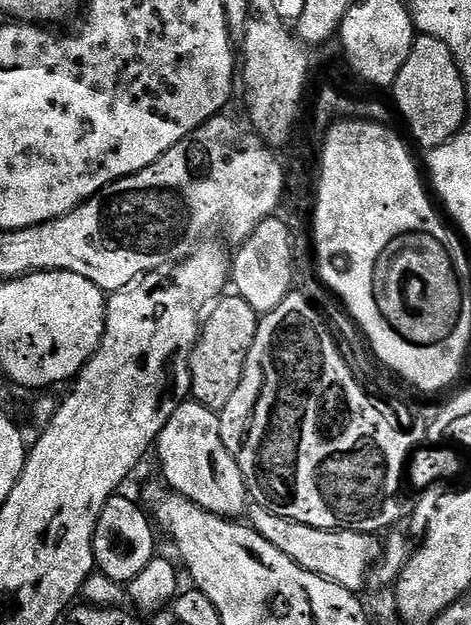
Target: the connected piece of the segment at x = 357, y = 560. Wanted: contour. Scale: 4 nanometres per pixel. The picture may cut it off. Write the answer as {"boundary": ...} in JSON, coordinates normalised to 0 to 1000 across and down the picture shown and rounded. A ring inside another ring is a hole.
{"boundary":[[[548,808],[527,818],[524,835],[550,851],[550,858],[558,858],[558,864],[584,870],[601,890],[618,890],[635,909],[652,909],[652,915],[669,915],[669,922],[686,922],[686,928],[703,928],[752,947],[766,947],[775,931],[779,938],[779,926],[809,890],[813,867],[796,854],[764,854],[752,848],[671,848],[652,838],[584,826],[584,819],[567,819]]]}

